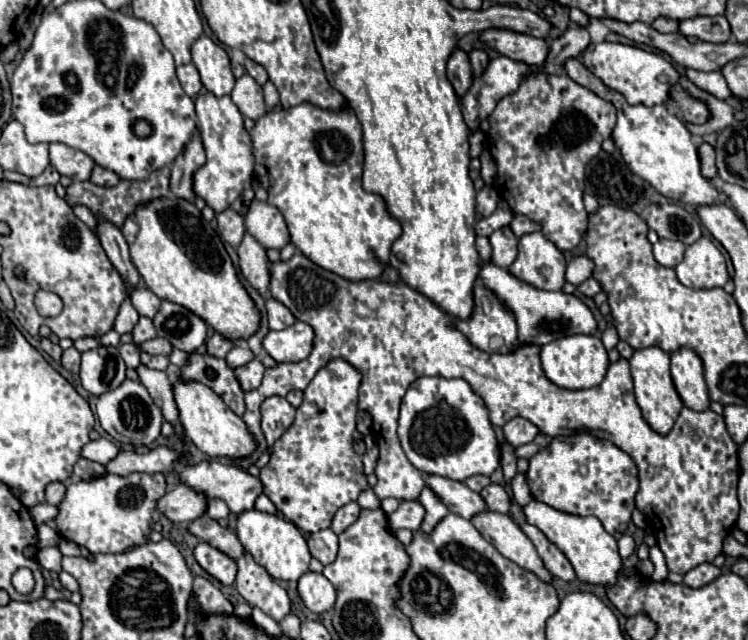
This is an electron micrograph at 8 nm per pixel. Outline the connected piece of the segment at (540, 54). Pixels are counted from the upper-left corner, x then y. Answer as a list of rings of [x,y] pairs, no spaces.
[[[492,28],[492,30],[482,32],[480,38],[488,46],[496,48],[500,54],[504,54],[512,60],[524,62],[528,66],[538,66],[538,68],[542,68],[546,64],[546,58],[550,52],[546,40],[528,36],[528,34],[518,34],[512,30],[494,30]]]

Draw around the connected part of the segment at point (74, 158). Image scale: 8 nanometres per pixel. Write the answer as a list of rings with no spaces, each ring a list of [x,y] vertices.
[[[50,144],[50,164],[62,176],[70,176],[74,182],[88,180],[92,168],[96,166],[96,162],[88,154],[76,148],[68,148],[66,144]]]

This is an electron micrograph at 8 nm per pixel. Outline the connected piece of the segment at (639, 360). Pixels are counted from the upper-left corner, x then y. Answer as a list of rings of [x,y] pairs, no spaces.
[[[648,346],[648,348],[640,348],[632,354],[630,362],[630,370],[632,370],[632,380],[634,380],[634,392],[636,392],[636,402],[646,418],[646,422],[660,434],[666,434],[672,426],[674,420],[678,418],[680,410],[682,410],[682,400],[674,388],[672,376],[670,376],[670,354],[664,352],[662,348],[656,346]]]

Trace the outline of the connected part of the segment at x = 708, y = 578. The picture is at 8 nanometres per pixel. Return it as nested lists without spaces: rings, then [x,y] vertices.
[[[700,564],[684,574],[684,584],[690,588],[702,588],[702,586],[710,584],[712,580],[716,580],[720,574],[722,574],[722,570],[716,568],[714,564]]]

